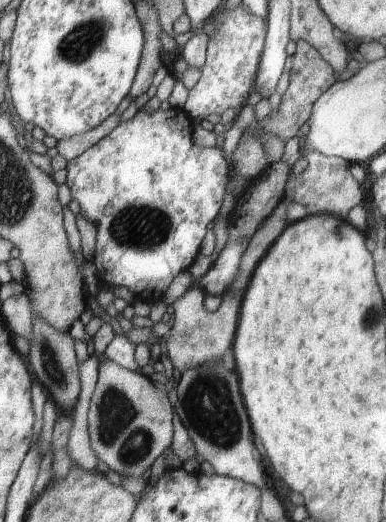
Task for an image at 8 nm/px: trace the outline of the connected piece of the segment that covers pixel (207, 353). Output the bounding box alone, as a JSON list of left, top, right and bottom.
[163,287,241,373]

